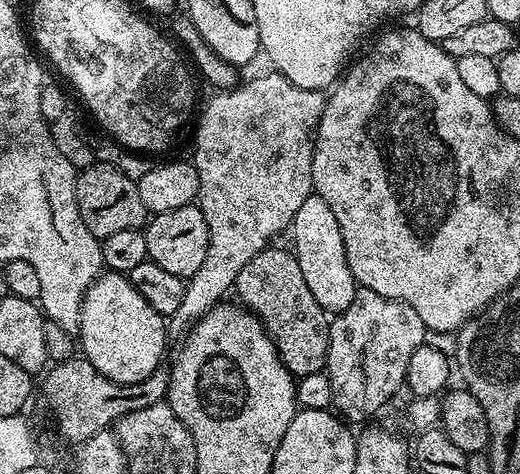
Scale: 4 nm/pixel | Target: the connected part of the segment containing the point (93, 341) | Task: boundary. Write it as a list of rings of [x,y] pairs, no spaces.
[[[107,270],[91,283],[81,306],[77,344],[85,359],[97,371],[105,374],[105,378],[118,384],[132,384],[149,378],[149,374],[153,374],[160,367],[162,360],[159,359],[167,348],[167,340],[169,341],[169,328],[164,317],[159,316],[157,310],[153,310],[153,306],[149,306],[149,302],[141,298],[141,294],[137,294],[124,273]]]

